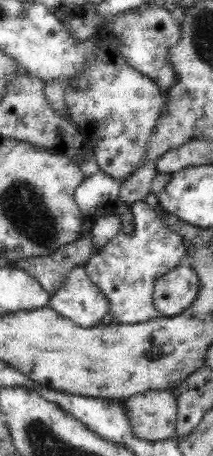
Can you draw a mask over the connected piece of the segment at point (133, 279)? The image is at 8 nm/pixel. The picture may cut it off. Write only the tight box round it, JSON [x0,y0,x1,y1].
[85,200,185,327]

